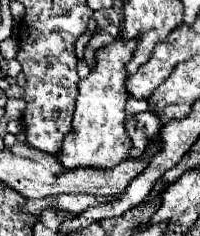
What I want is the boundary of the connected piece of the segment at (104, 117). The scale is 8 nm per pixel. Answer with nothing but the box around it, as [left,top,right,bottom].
[60,41,134,169]

